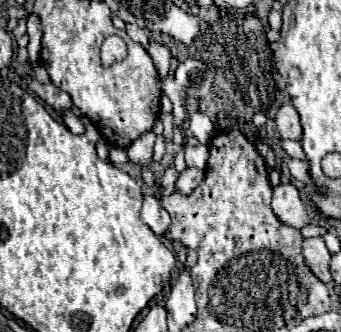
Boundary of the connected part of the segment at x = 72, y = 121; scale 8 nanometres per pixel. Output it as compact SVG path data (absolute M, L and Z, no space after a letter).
M65 110L65 112L62 112L61 116L66 126L73 134L79 135L85 131L84 125L71 110Z

